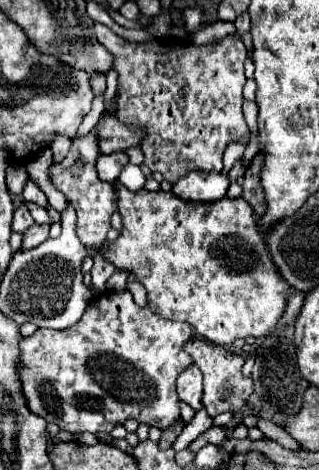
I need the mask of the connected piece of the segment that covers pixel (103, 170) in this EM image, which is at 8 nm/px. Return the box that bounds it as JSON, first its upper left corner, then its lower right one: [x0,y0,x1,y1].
[98,153,128,181]

